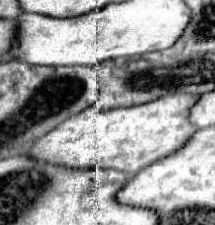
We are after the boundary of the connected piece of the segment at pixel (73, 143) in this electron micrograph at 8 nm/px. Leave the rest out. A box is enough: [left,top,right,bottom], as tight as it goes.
[28,94,198,176]

